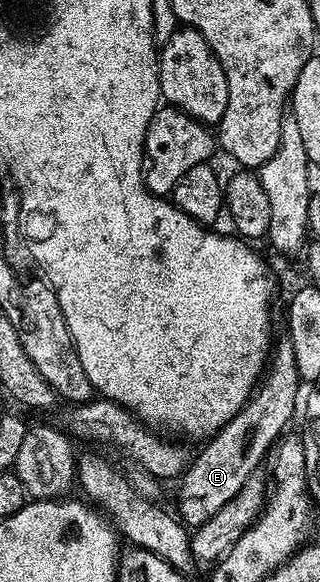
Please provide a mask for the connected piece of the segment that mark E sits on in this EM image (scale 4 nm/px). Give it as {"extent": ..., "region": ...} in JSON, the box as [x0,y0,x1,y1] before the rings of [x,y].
{"extent":[176,341,300,528],"region":[[[289,341],[275,342],[268,366],[248,402],[232,421],[228,421],[215,435],[209,436],[206,448],[193,458],[178,487],[178,511],[176,515],[187,528],[204,525],[259,470],[262,458],[271,454],[272,448],[283,438],[286,426],[294,419],[294,410],[299,410],[298,385],[300,378],[296,367],[296,355]]]}

